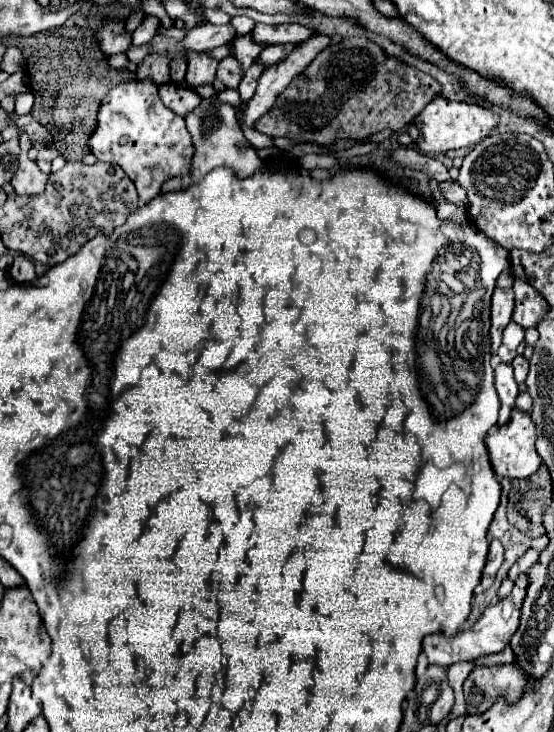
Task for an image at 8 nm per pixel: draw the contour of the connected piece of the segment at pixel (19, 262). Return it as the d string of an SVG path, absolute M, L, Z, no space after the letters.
M15 255L15 261L9 269L9 275L11 275L13 283L31 283L31 281L37 279L33 263L27 257L21 257L21 255Z

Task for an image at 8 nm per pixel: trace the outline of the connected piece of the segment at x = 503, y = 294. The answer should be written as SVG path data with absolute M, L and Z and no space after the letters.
M497 287L491 299L491 341L493 341L493 353L501 345L501 335L507 323L511 321L513 313L513 289L501 289Z

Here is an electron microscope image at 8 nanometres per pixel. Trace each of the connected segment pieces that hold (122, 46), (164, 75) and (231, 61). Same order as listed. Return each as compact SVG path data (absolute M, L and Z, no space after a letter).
M109 23L95 31L93 39L97 41L103 53L123 53L131 45L131 33L127 33L125 23Z
M151 53L137 65L137 77L151 77L157 85L169 81L169 57L167 53Z
M229 55L225 57L223 61L219 61L219 69L217 69L217 79L225 83L225 87L229 89L237 89L241 79L243 79L243 69L241 69L241 63Z

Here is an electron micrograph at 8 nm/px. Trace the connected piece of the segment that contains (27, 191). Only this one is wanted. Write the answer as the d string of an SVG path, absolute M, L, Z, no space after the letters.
M21 153L19 157L19 169L13 175L13 189L17 195L37 195L45 189L47 175L37 167L35 161L31 161L27 155Z

